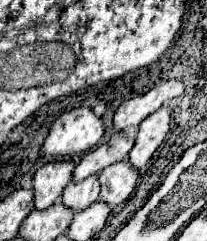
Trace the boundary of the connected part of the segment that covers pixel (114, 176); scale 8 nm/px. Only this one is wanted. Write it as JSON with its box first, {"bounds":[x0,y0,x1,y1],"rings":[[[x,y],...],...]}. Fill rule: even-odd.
{"bounds":[100,164,138,206],"rings":[[[112,164],[100,172],[100,200],[104,200],[108,206],[120,206],[124,204],[130,194],[136,188],[138,172],[128,164]]]}

